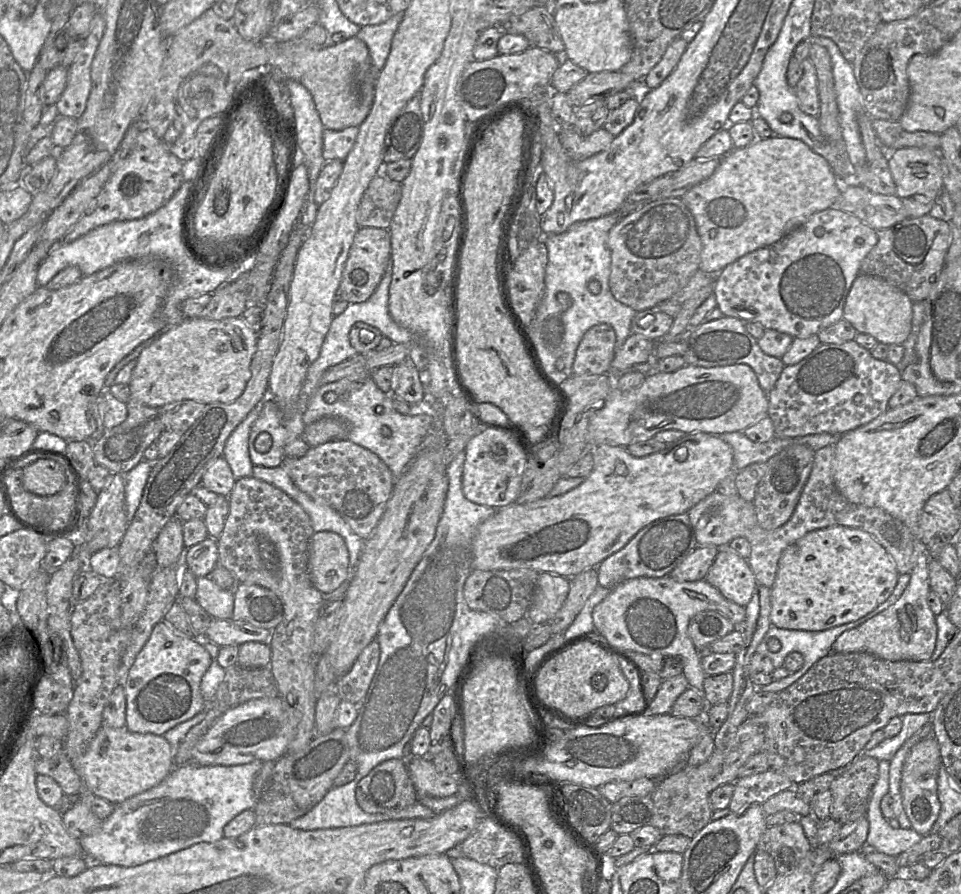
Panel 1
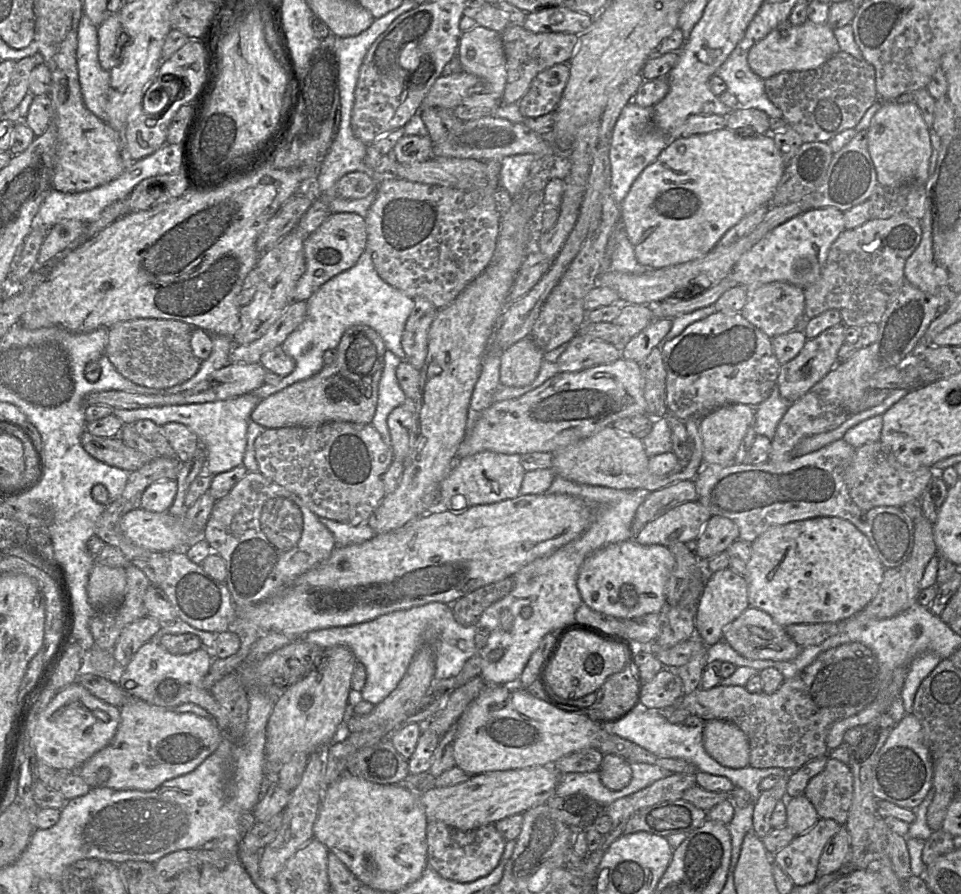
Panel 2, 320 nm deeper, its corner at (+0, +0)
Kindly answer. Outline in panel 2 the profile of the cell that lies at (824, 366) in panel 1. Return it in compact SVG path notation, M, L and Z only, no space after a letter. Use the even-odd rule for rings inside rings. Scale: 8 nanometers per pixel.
M841 323L826 329L815 338L807 339L799 354L781 365L777 387L782 397L790 402L796 401L836 366L838 363L838 351L845 343L845 328L846 326Z

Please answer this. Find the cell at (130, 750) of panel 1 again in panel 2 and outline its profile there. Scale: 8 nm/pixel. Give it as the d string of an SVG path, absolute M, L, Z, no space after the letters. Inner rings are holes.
M74 682L57 692L37 716L31 743L38 760L57 771L75 770L113 740L120 720L120 708L98 699Z

